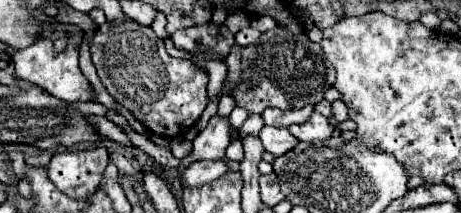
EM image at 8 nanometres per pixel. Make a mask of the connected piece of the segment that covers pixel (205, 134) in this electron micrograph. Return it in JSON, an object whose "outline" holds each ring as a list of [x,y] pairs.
{"outline":[[[214,115],[208,123],[206,129],[202,129],[196,139],[192,141],[194,149],[188,157],[184,157],[180,161],[180,179],[184,169],[194,163],[194,161],[202,161],[202,159],[222,159],[226,153],[226,147],[230,145],[230,123],[226,117],[218,117]]]}

